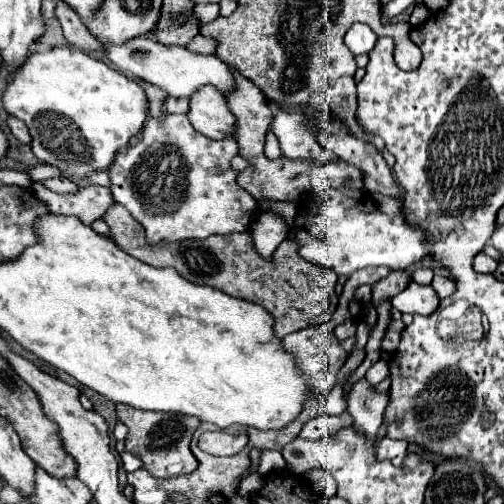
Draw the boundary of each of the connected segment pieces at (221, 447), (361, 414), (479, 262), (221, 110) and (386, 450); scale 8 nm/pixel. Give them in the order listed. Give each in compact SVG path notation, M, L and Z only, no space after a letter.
M204 432L198 438L198 446L212 456L234 456L244 448L244 434L230 436L228 432Z
M366 378L354 382L348 390L348 412L354 418L354 428L362 428L366 436L374 436L382 424L382 414L390 404L390 394L376 394Z
M480 252L480 254L474 256L474 270L476 270L476 272L492 274L496 268L498 268L498 262L492 260L492 258L488 258L484 252Z
M202 88L198 96L190 98L188 120L200 134L212 140L234 138L236 116L230 112L226 98L212 92L212 88Z
M382 438L378 442L378 456L382 456L384 460L390 460L392 464L402 464L404 456L406 456L406 442L396 442L390 438Z

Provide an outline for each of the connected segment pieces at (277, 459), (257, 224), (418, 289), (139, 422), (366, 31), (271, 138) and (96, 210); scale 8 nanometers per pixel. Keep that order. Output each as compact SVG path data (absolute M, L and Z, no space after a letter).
M266 450L266 452L262 452L260 454L260 468L258 468L258 472L262 474L262 476L266 476L270 470L278 470L278 468L284 468L286 466L286 462L284 462L284 458L282 458L282 454L280 452L270 452L270 450Z
M260 212L250 224L250 234L258 252L270 258L278 244L288 238L288 224L276 212Z
M412 282L406 290L402 290L400 294L396 294L392 298L392 304L396 310L406 312L406 314L432 314L438 304L440 298L434 292L432 286L420 286L416 282Z
M116 404L118 420L122 420L128 426L126 436L126 450L142 460L142 468L148 470L156 478L174 478L182 474L190 474L196 470L198 460L194 454L188 454L190 450L190 438L194 430L198 428L198 420L192 420L190 416L178 416L170 412L146 412L146 410L134 410L126 404Z
M356 24L356 28L350 28L350 32L346 34L346 46L354 54L368 54L376 46L376 40L378 36L370 30L370 26L364 24Z
M269 129L266 136L264 153L271 160L279 158L282 155L279 142L276 136L273 134L272 129Z
M32 182L32 190L48 204L52 214L76 216L86 226L102 218L106 210L116 204L110 188L104 186L84 186L76 194L56 194L44 188L40 182Z

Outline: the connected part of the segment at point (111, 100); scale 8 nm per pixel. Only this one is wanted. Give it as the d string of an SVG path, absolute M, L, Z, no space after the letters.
M62 46L50 48L42 54L32 54L26 60L26 64L8 82L4 92L4 108L28 126L32 136L32 152L38 160L58 168L66 178L84 180L92 172L108 170L116 158L116 152L126 148L130 138L142 132L148 118L148 96L138 82L126 78L106 62L82 50Z

